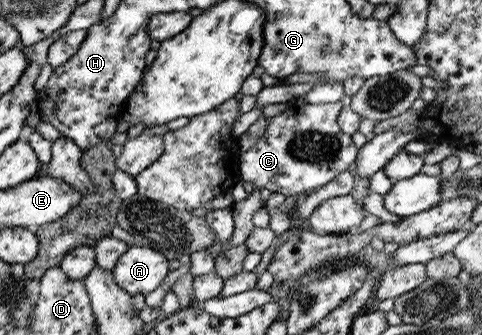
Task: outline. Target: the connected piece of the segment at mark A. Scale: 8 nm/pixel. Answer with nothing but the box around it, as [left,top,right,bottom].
[111,245,168,295]

